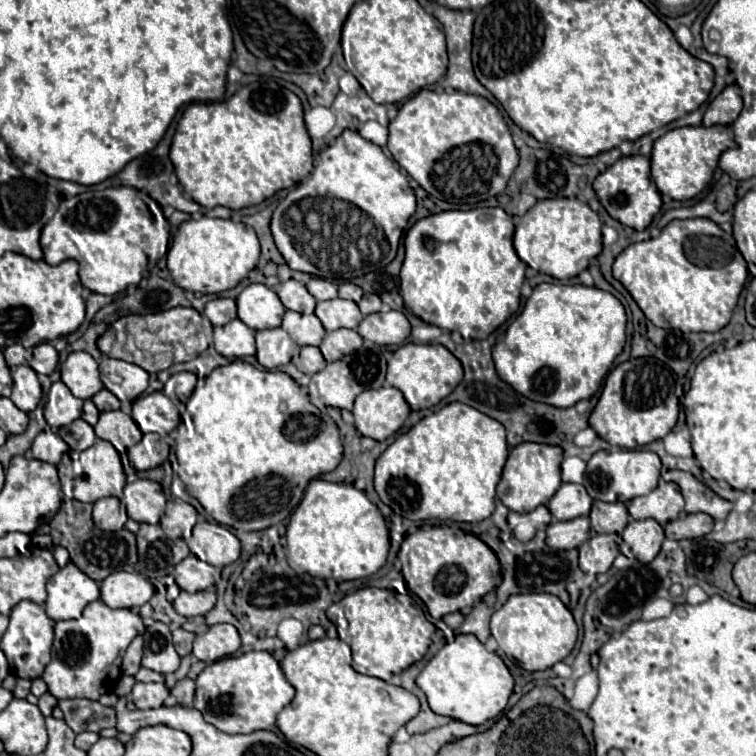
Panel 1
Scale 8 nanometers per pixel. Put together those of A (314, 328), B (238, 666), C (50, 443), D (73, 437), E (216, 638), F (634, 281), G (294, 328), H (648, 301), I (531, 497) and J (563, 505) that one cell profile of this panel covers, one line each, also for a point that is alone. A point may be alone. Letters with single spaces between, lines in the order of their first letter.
A G
B
C
D
E
F H
I
J

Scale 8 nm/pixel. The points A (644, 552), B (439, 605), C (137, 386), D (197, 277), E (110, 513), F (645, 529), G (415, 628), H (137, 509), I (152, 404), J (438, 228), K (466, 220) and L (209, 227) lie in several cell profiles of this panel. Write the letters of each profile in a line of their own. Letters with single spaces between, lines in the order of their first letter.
A F
B
C
D L
E
G
H
I
J K

